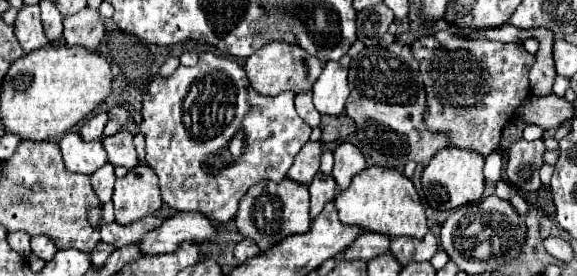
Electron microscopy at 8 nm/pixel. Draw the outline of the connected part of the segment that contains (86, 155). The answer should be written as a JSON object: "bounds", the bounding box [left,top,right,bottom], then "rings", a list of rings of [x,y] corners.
{"bounds":[60,133,108,175],"rings":[[[66,133],[60,139],[60,149],[64,157],[64,165],[72,173],[92,175],[98,167],[108,163],[108,155],[102,147],[102,141],[86,143],[78,133]]]}

